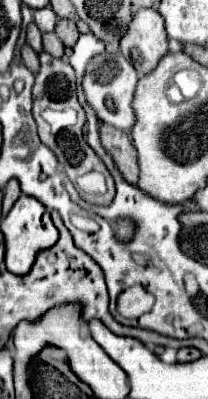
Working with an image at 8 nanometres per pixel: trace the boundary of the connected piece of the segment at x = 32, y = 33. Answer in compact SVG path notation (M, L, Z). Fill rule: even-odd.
M30 24L28 26L28 44L34 48L34 52L44 52L44 48L42 48L42 32L38 30L38 26L36 24Z

